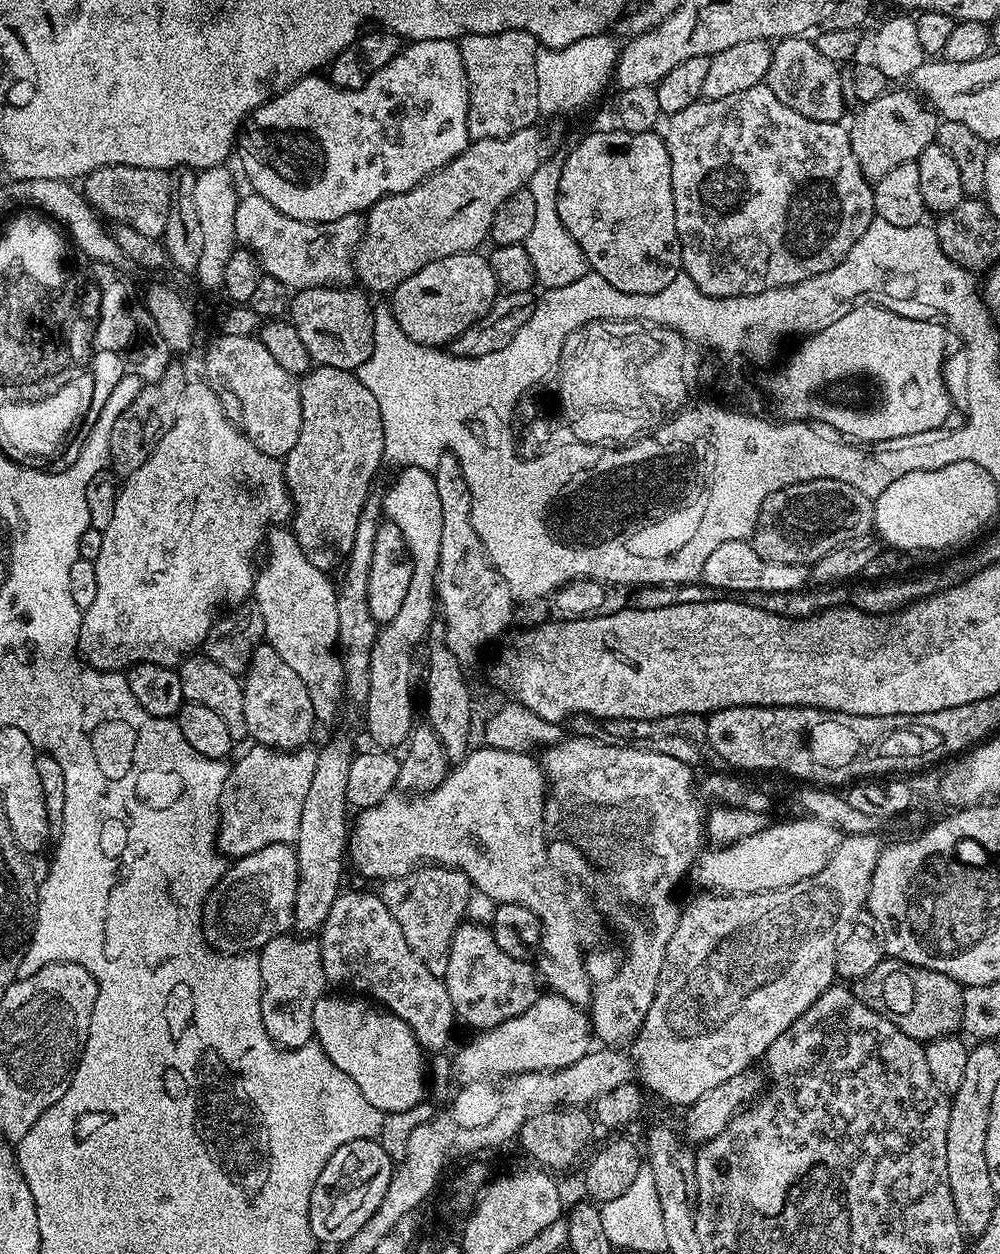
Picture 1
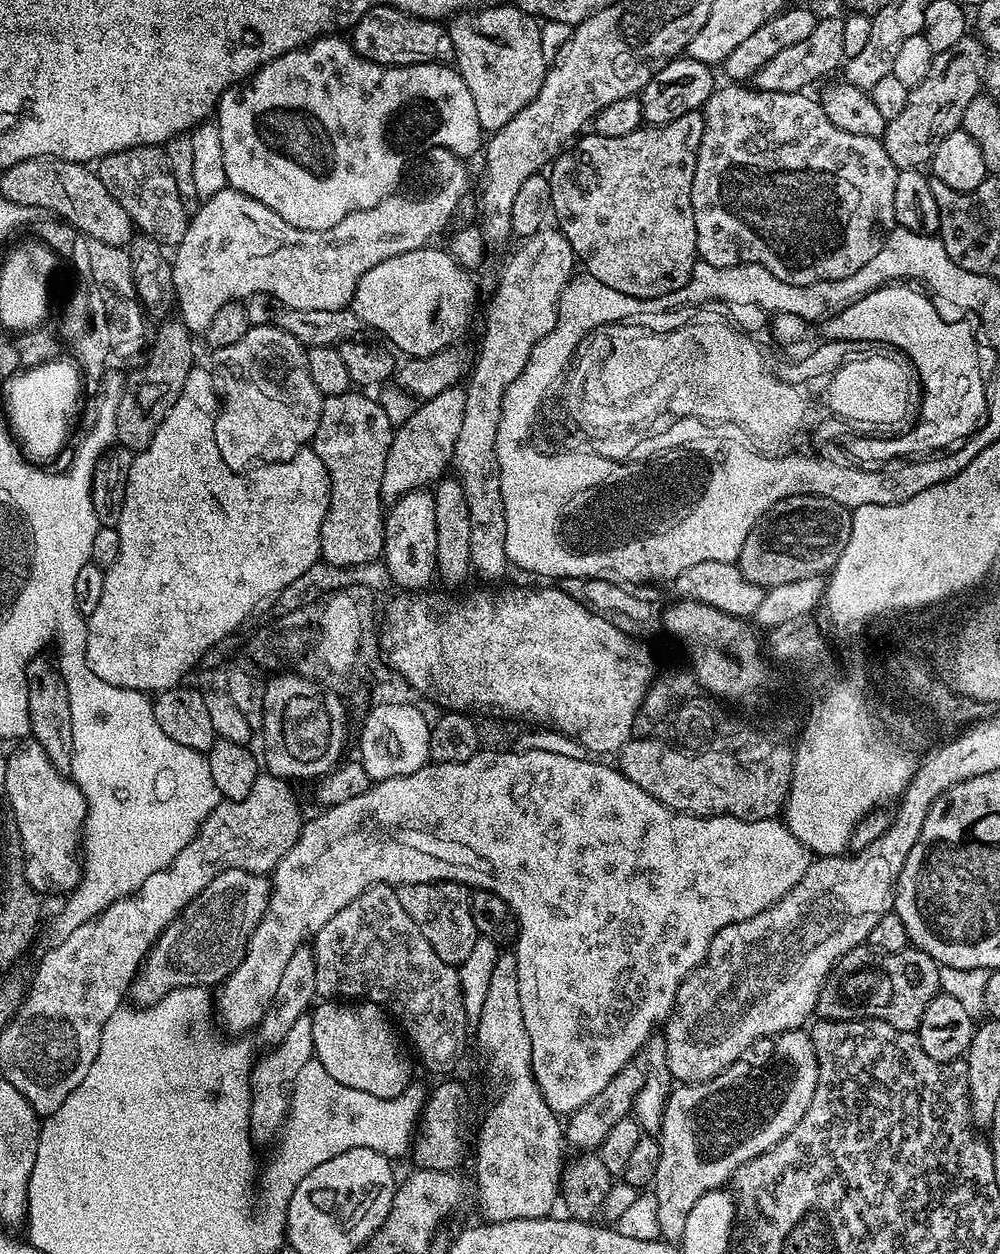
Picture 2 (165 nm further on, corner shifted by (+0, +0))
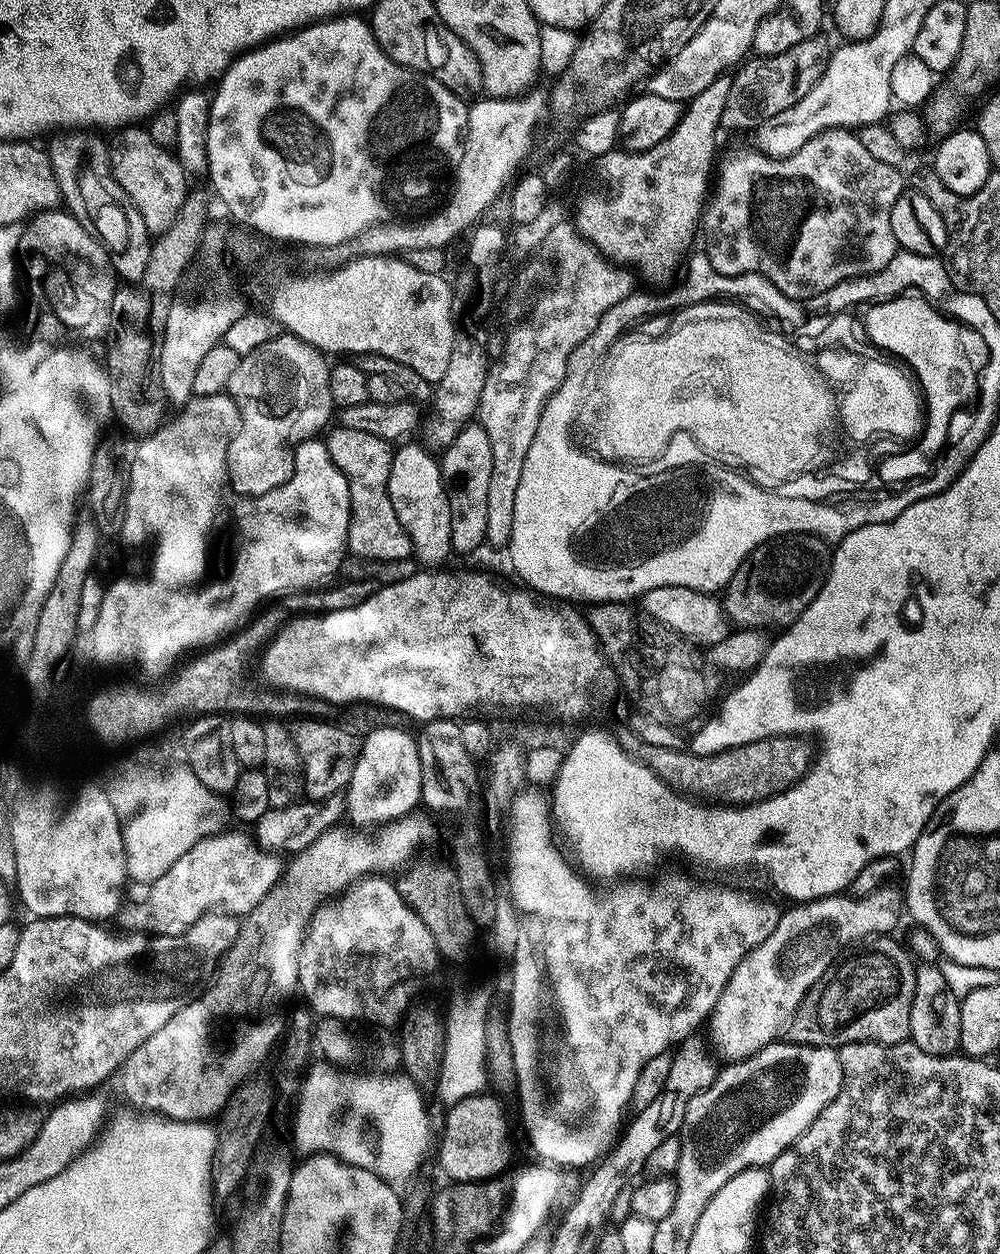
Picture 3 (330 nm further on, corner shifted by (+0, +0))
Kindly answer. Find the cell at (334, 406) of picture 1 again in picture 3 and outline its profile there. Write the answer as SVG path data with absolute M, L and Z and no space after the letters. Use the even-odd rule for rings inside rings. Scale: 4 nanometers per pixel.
M343 426L334 428L327 433L326 443L334 466L342 470L350 490L352 517L348 527L348 552L362 560L409 559L412 556L412 543L402 522L398 522L388 497L393 445L374 434L368 434L366 430Z

